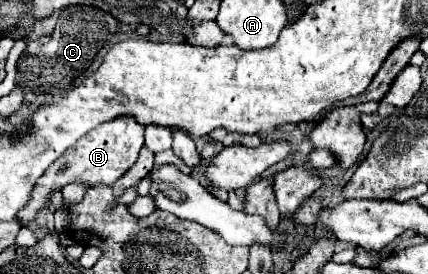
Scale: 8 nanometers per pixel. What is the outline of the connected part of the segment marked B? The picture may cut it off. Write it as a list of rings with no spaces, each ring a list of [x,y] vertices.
[[[132,116],[114,118],[106,124],[100,124],[94,130],[86,132],[72,148],[68,148],[54,164],[50,164],[46,168],[46,172],[40,176],[40,180],[32,188],[28,204],[18,212],[16,220],[20,224],[34,222],[38,212],[52,200],[52,192],[62,190],[66,184],[78,182],[78,184],[84,184],[84,186],[90,186],[90,188],[100,186],[100,184],[104,184],[104,186],[114,184],[136,162],[138,152],[144,146],[142,132],[144,132],[144,126],[138,124]]]

